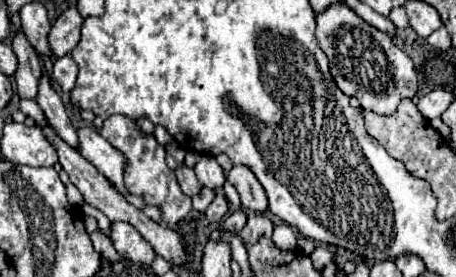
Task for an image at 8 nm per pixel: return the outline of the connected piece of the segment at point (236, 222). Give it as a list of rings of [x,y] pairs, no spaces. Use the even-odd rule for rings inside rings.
[[[236,209],[226,221],[224,221],[224,227],[232,233],[240,233],[242,227],[246,225],[246,219],[248,219],[248,213],[244,209]]]

